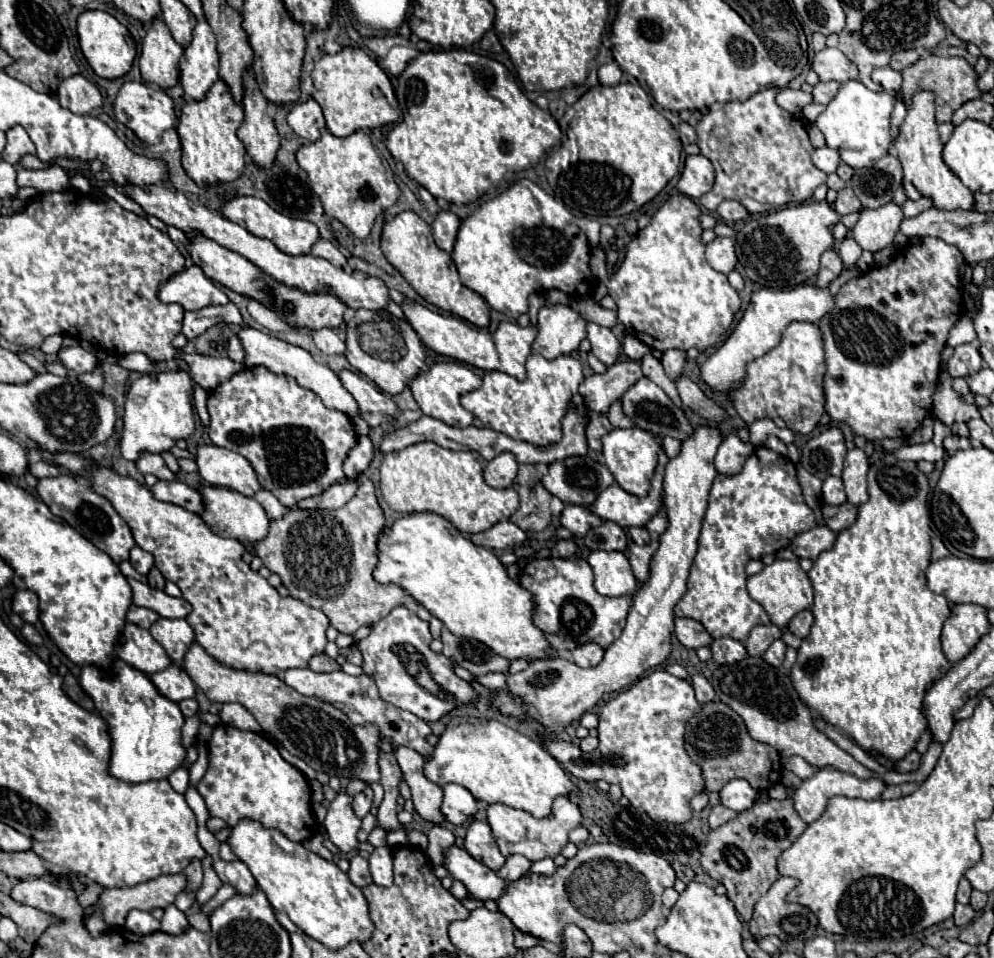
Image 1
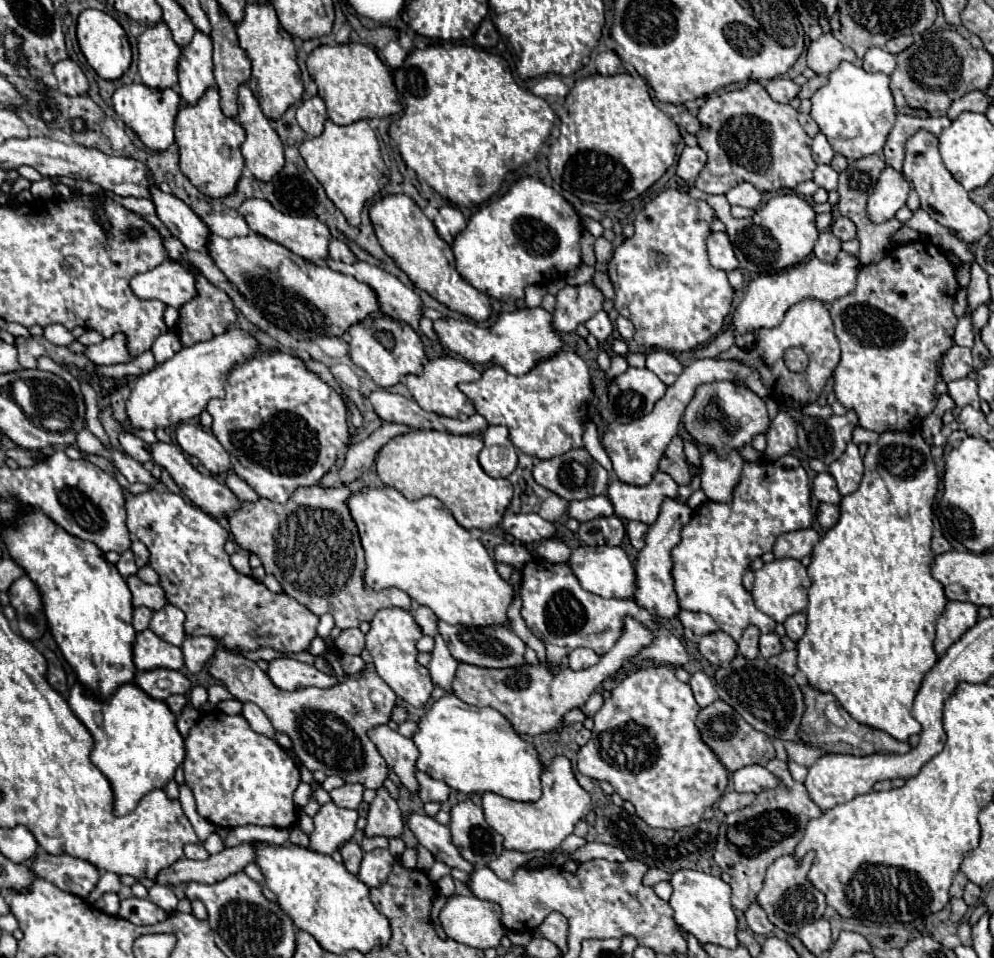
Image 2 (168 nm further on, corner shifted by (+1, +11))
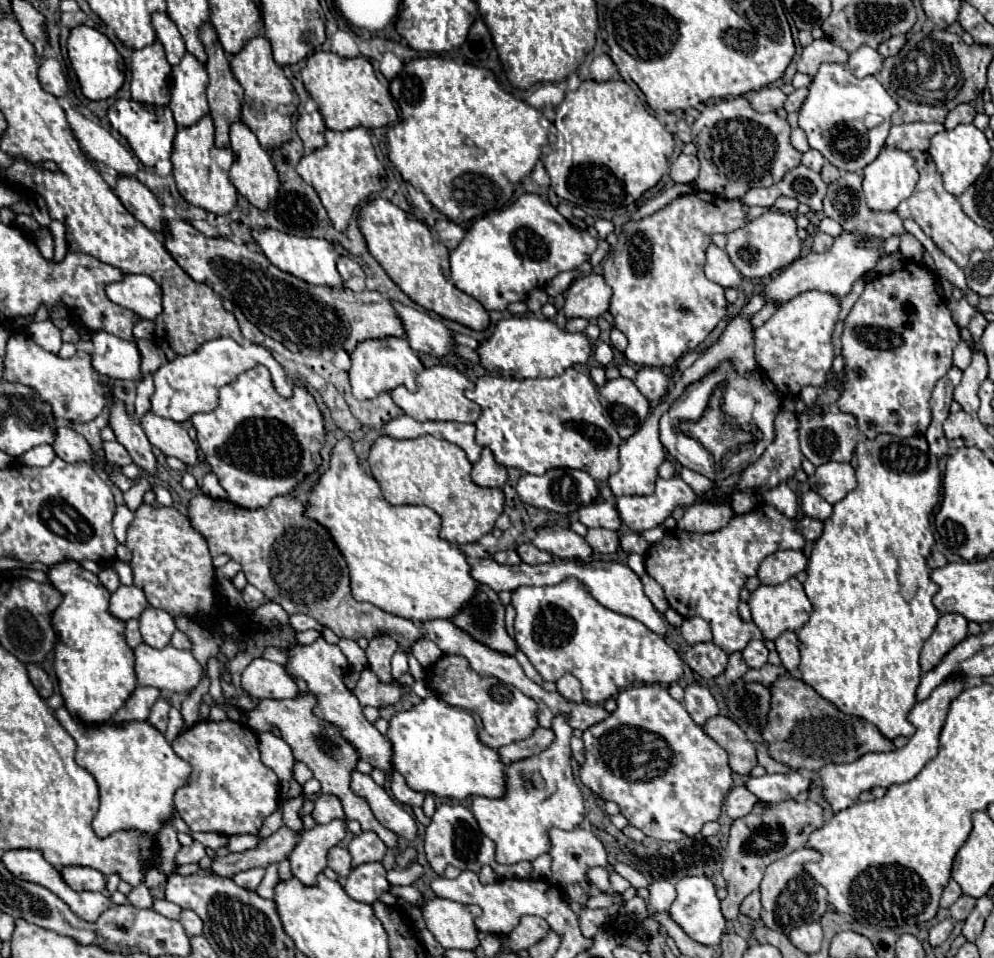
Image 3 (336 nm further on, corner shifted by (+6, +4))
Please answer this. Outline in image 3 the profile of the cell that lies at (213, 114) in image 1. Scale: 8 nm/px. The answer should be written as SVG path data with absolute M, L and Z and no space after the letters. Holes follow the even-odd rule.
M205 115L201 121L197 121L191 127L179 127L177 137L173 141L173 177L175 185L181 193L181 197L205 211L211 211L215 215L227 215L237 205L237 191L233 189L229 181L229 169L233 163L231 149L217 149L213 143L213 121L209 115Z

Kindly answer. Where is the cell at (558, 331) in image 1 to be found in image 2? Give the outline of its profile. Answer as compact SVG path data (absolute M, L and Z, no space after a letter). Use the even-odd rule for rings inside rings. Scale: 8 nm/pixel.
M566 286L556 294L556 308L552 312L552 328L560 334L570 334L578 324L584 324L602 308L602 292L592 286Z

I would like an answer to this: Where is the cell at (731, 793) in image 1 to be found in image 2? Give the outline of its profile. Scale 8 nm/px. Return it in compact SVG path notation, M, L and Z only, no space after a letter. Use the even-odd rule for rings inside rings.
M744 766L736 770L730 778L734 792L762 792L768 788L774 788L778 780L762 766Z

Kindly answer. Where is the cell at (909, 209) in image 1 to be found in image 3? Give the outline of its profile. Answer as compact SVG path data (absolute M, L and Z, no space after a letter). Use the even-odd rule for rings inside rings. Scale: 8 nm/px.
M905 233L903 237L901 237L901 253L905 255L905 259L907 261L913 261L913 263L919 263L921 261L921 257L923 257L923 247L921 247L921 243L913 237L913 235L909 235L909 233Z

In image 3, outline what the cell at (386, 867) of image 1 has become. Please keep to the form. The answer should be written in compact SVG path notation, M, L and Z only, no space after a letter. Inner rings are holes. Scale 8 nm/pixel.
M381 863L359 865L343 881L343 889L351 899L373 905L389 889L385 873L387 871L385 871L385 867Z

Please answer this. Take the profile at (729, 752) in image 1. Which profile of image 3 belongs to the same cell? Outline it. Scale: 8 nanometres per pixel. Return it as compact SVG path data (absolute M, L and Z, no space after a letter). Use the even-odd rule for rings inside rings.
M713 717L713 721L707 721L705 733L719 743L727 755L729 755L729 767L739 775L749 775L749 771L757 765L755 747L743 733L743 729L731 721L729 717Z

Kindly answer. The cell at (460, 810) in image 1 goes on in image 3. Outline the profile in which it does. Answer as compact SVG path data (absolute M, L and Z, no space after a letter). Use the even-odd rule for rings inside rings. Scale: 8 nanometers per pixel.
M393 771L391 773L391 795L403 803L403 805L409 805L409 807L421 807L423 805L423 793L417 793L417 791L411 791L407 785L405 785L405 779L401 777L401 773Z

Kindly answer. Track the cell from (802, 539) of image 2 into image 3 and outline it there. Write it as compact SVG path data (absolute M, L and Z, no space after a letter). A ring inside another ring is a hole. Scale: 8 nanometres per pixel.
M777 551L761 563L757 577L761 585L779 585L785 583L789 577L797 575L799 571L803 571L805 565L807 559L801 551Z

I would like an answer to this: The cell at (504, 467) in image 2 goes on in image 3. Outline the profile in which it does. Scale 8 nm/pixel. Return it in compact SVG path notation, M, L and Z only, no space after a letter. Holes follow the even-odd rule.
M483 449L481 459L473 465L473 483L479 487L503 487L507 481L507 469L503 465L497 465L493 461L493 455L489 449Z

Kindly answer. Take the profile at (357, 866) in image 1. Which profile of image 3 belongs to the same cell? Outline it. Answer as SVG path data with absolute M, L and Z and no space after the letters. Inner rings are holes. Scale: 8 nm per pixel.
M331 847L329 849L329 863L327 863L339 877L341 881L351 873L351 857L349 857L349 851L345 847Z

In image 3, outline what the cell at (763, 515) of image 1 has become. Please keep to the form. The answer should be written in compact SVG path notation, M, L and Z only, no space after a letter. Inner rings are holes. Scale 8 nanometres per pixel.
M761 505L755 511L741 515L741 517L733 517L731 523L717 531L717 533L685 533L681 529L671 529L665 533L665 537L657 543L653 543L649 547L649 551L645 553L645 569L647 569L647 561L649 561L649 575L663 587L665 597L671 605L671 609L675 609L681 617L703 617L713 631L713 643L717 647L721 647L725 653L737 653L743 651L745 645L757 637L761 639L761 631L757 629L757 625L745 623L741 621L739 613L737 613L737 605L739 605L739 593L741 587L745 585L745 581L757 573L761 561L775 553L777 549L793 549L793 551L801 551L805 545L805 539L801 537L801 533L797 533L797 523L795 519L789 519L785 515L781 515L775 507L769 505Z

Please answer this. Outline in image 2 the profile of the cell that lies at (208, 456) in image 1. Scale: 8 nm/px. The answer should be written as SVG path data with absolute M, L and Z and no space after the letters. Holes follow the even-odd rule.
M180 424L176 430L176 444L188 456L196 456L210 474L222 476L232 472L230 454L212 432L204 432L194 424Z

